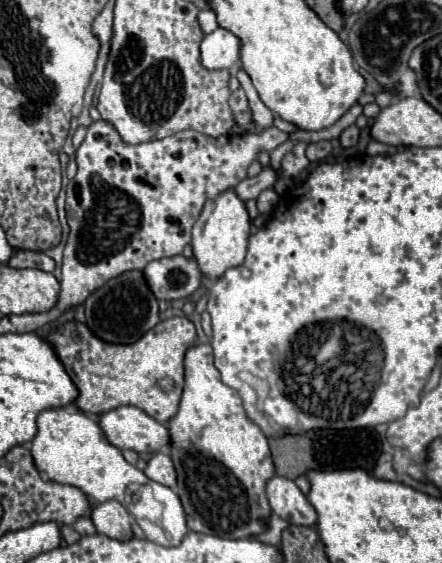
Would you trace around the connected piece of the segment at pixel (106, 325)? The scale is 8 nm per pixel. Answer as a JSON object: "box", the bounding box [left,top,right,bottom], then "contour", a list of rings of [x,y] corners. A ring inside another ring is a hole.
{"box":[83,271,159,345],"contour":[[[127,271],[119,277],[109,279],[103,287],[95,289],[83,303],[85,323],[105,343],[129,345],[141,339],[149,329],[159,323],[159,305],[151,293],[143,271]]]}

